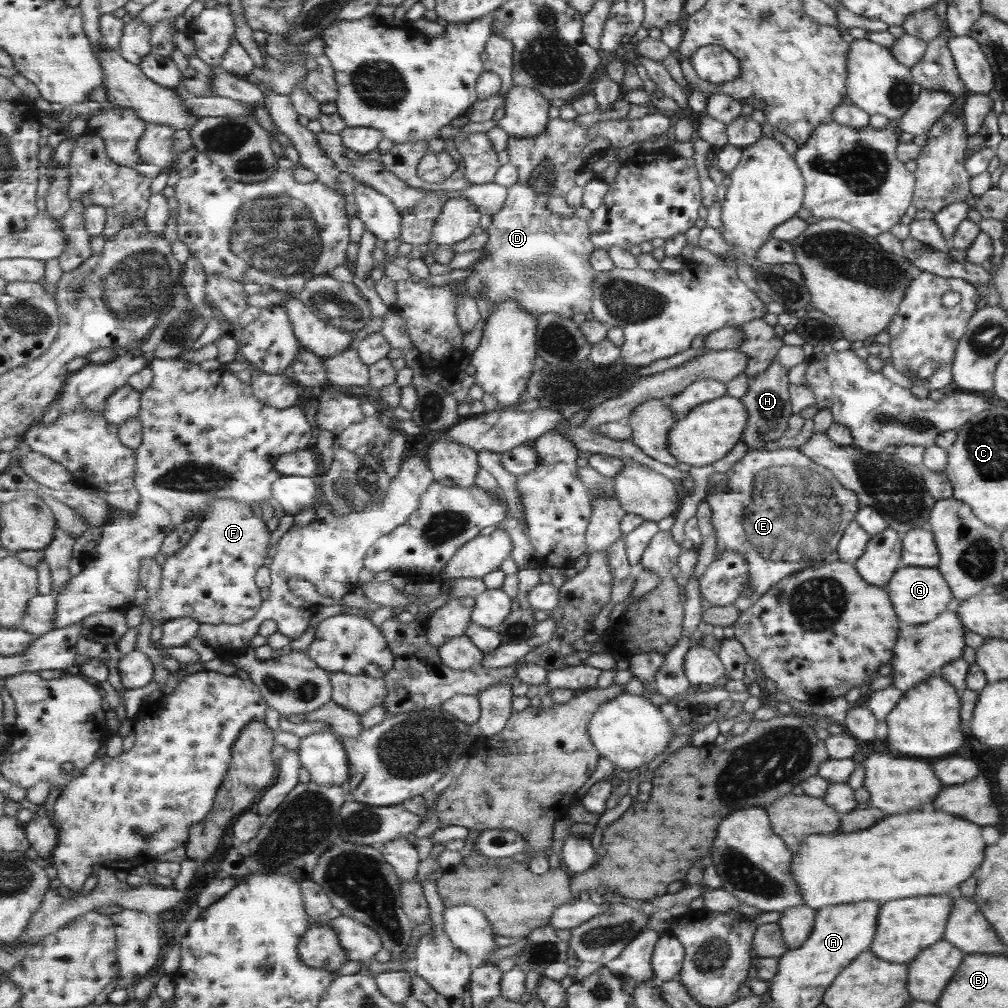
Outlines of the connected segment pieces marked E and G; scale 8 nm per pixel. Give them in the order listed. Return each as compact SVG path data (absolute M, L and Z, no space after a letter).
M773 448L771 451L763 449L748 449L748 451L733 463L731 468L719 469L716 473L711 474L707 479L706 495L704 501L711 509L710 521L714 528L715 541L717 541L716 553L714 558L717 558L724 550L734 550L738 552L743 560L746 560L749 568L748 576L750 576L747 586L750 590L763 594L772 584L781 580L784 576L790 575L792 572L811 568L811 564L823 564L823 560L835 560L835 547L842 536L847 523L854 518L857 509L859 508L857 497L853 491L843 488L837 479L832 475L832 472L817 464L813 460L809 460L807 456L801 454L796 448Z
M903 567L895 569L885 584L888 599L891 601L895 616L907 624L923 624L933 620L940 612L945 611L952 594L947 583L935 567Z

